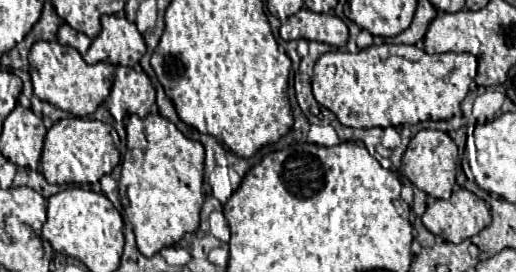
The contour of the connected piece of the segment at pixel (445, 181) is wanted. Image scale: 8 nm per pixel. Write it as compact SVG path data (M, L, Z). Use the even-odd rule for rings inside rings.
M421 129L409 143L405 155L403 155L403 165L401 173L421 191L435 199L449 199L451 189L455 185L455 175L457 175L457 145L451 141L451 137L443 131L433 131L433 129Z

